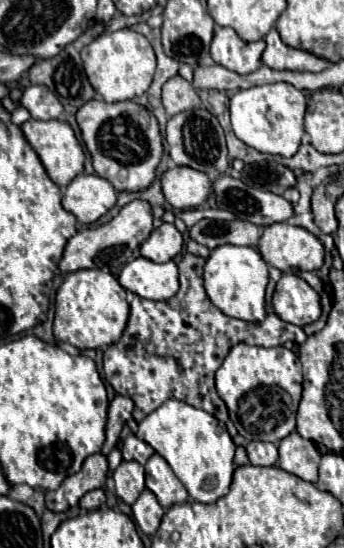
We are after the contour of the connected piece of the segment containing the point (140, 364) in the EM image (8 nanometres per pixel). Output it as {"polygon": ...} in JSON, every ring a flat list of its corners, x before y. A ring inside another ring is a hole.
{"polygon":[[185,253,179,263,181,289,167,301,149,301,139,295,129,297,129,321,121,339,105,349,103,375,119,395,133,399,133,417,139,423,161,403,175,397,197,409,203,409,223,421,231,437,238,432,229,418,225,403,215,389,215,371,221,367,227,351,237,343,279,347,287,341,303,345,307,335,301,327,281,321,271,313,263,323,243,323,223,315,203,289,205,257]]}

